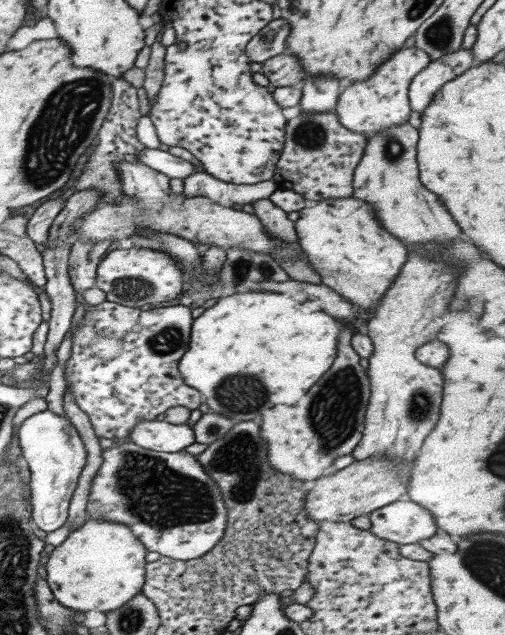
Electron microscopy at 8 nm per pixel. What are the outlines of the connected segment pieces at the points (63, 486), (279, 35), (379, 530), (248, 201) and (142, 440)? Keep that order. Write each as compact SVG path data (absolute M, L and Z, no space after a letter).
M49 409L29 416L19 426L17 435L22 458L26 459L31 472L29 503L33 524L44 532L54 532L66 523L70 499L86 466L86 447L70 420Z
M280 16L272 19L246 46L246 54L253 62L264 62L273 56L286 52L286 39L290 35L291 24Z
M397 501L373 510L370 514L370 531L376 537L396 544L416 544L439 529L429 510L411 502Z
M205 170L190 174L184 180L183 193L187 197L206 197L222 206L247 209L257 200L268 199L277 189L272 180L256 184L230 184L214 178Z
M157 419L137 422L128 435L136 446L162 453L184 451L197 441L193 428L187 423L172 424Z

